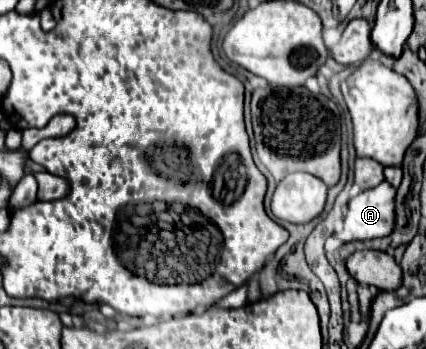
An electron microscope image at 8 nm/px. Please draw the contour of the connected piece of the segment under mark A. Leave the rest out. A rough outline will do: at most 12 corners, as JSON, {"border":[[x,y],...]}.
{"border":[[382,182],[350,200],[340,242],[394,230],[396,190]]}

